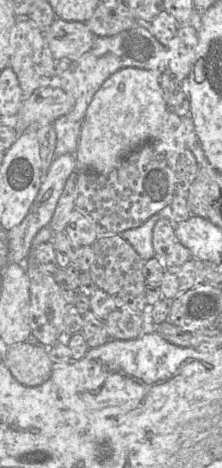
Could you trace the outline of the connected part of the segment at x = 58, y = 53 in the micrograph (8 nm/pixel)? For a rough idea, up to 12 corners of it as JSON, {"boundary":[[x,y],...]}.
{"boundary":[[58,17],[43,33],[54,59],[73,62],[96,38],[86,23]]}

